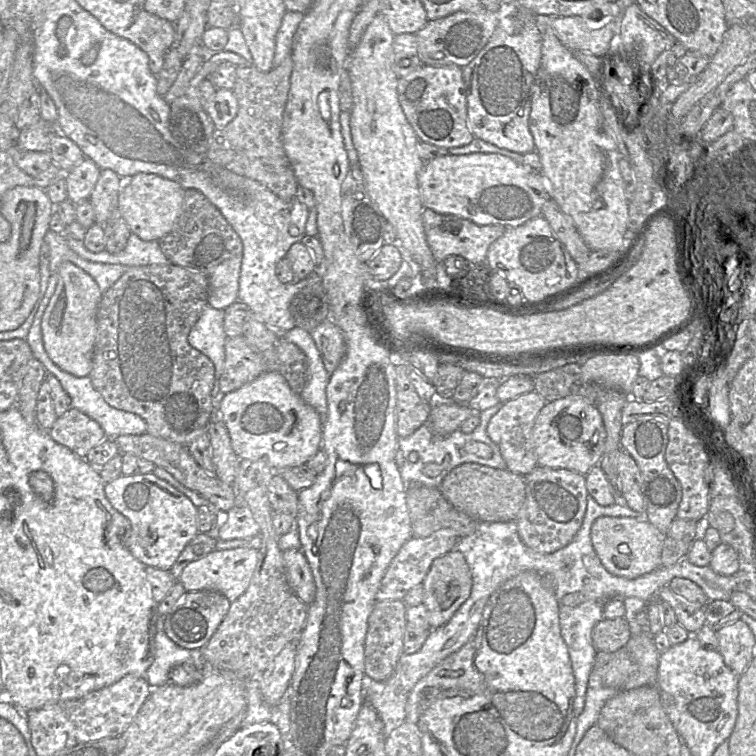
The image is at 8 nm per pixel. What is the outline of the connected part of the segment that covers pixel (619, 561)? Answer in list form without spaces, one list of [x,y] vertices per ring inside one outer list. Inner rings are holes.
[[[598,517],[591,527],[593,548],[602,565],[615,576],[634,579],[661,566],[664,535],[649,521],[632,517]]]

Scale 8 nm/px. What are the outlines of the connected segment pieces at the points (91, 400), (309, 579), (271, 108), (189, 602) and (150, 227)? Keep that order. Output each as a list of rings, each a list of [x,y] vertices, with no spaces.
[[[41,350],[43,358],[43,366],[48,374],[54,375],[61,383],[63,389],[71,399],[71,408],[78,409],[82,413],[97,421],[106,434],[106,438],[115,440],[118,436],[124,435],[141,435],[147,432],[146,422],[137,414],[118,410],[110,406],[103,398],[103,396],[93,386],[90,376],[76,377],[67,373],[51,363],[49,359]]]
[[[301,549],[283,551],[286,578],[292,591],[306,605],[315,599],[316,586],[309,563]]]
[[[288,55],[282,64],[269,72],[261,72],[253,66],[236,67],[236,82],[232,91],[238,102],[237,115],[223,129],[214,130],[210,146],[205,154],[213,163],[238,175],[258,181],[287,202],[296,198],[298,187],[282,142],[283,114],[288,100],[292,69],[291,55]]]
[[[216,591],[186,592],[165,616],[164,631],[178,646],[188,650],[200,650],[208,643],[227,615],[230,605],[229,599]]]
[[[138,173],[125,180],[118,195],[118,208],[132,234],[144,241],[159,241],[176,224],[184,202],[184,189],[156,174]]]

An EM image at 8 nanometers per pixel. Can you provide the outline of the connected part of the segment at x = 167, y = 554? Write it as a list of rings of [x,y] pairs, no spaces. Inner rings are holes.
[[[154,473],[121,475],[105,484],[104,491],[113,508],[131,524],[131,530],[123,536],[124,545],[146,566],[170,570],[184,548],[199,533],[198,508],[187,496]]]

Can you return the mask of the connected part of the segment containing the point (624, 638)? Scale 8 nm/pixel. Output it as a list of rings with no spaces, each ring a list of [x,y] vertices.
[[[625,617],[601,619],[592,630],[592,641],[597,652],[615,652],[626,646],[631,638]]]

